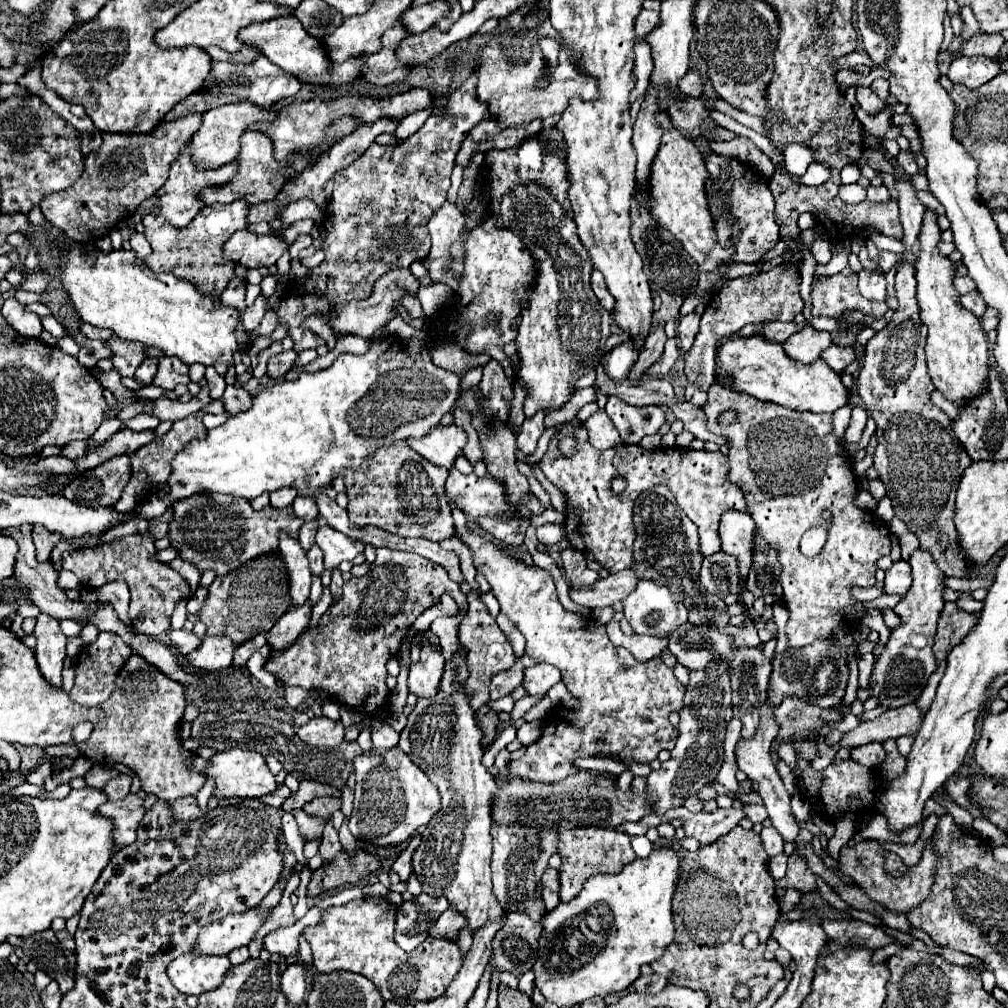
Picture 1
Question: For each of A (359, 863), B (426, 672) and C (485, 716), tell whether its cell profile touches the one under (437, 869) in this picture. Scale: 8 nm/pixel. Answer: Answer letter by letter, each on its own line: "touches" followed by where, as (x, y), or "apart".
A: apart
B: touches (439, 687)
C: touches (480, 729)

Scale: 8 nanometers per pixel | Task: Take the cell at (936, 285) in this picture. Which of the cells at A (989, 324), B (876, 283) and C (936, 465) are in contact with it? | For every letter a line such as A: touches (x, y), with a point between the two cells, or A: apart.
A: touches (981, 326)
B: apart
C: touches (925, 328)

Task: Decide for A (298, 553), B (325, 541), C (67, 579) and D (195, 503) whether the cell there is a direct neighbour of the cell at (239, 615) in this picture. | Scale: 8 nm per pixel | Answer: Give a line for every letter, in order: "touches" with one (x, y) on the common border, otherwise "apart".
A: touches (288, 578)
B: apart
C: apart
D: touches (248, 562)

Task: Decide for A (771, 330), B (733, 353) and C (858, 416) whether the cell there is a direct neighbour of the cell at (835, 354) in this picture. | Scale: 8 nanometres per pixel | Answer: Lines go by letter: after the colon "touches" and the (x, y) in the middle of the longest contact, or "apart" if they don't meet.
A: apart
B: touches (828, 366)
C: apart

